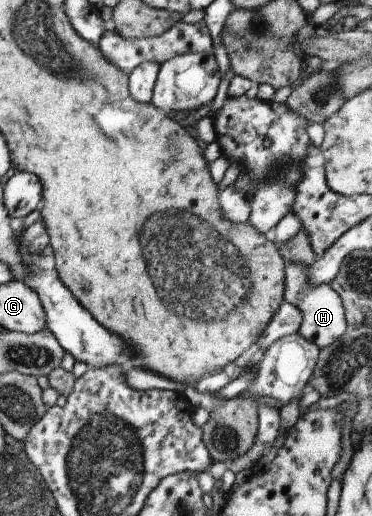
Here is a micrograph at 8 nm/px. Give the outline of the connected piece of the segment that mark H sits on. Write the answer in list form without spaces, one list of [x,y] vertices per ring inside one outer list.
[[[289,263],[286,265],[284,276],[284,300],[298,307],[302,314],[301,326],[298,333],[314,342],[320,349],[329,346],[335,339],[342,337],[348,329],[344,315],[344,306],[340,296],[329,283],[311,286],[307,280],[310,265],[305,263]]]

